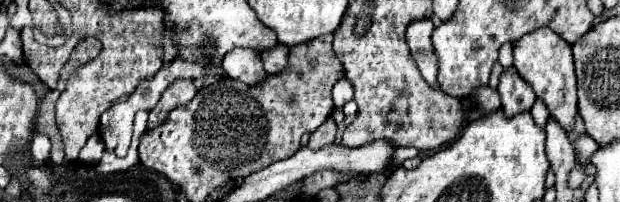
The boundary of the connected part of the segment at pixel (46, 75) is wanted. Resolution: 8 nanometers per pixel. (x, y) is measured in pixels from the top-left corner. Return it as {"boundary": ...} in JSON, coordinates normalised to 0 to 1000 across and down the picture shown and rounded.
{"boundary":[[[48,134],[35,144],[32,173],[35,173],[35,223],[39,223],[39,302],[65,381],[65,401],[71,401],[81,441],[90,441],[97,342],[103,332],[103,312],[113,292],[113,262],[116,262],[116,223],[119,223],[116,193],[103,213],[100,233],[84,243],[84,233],[58,213]]]}

